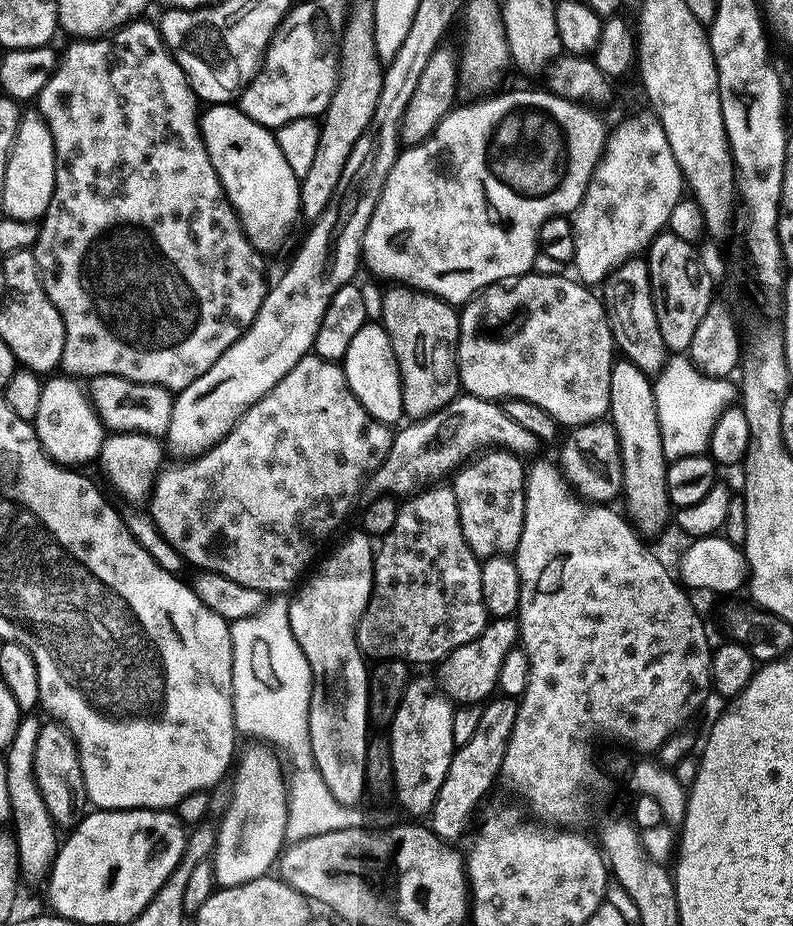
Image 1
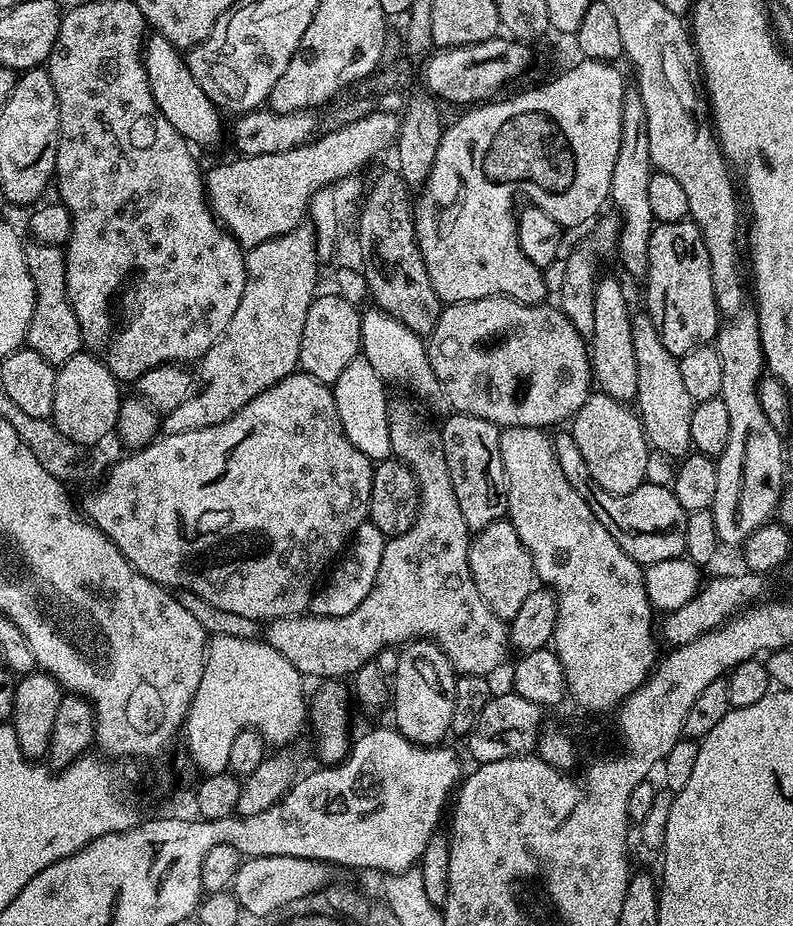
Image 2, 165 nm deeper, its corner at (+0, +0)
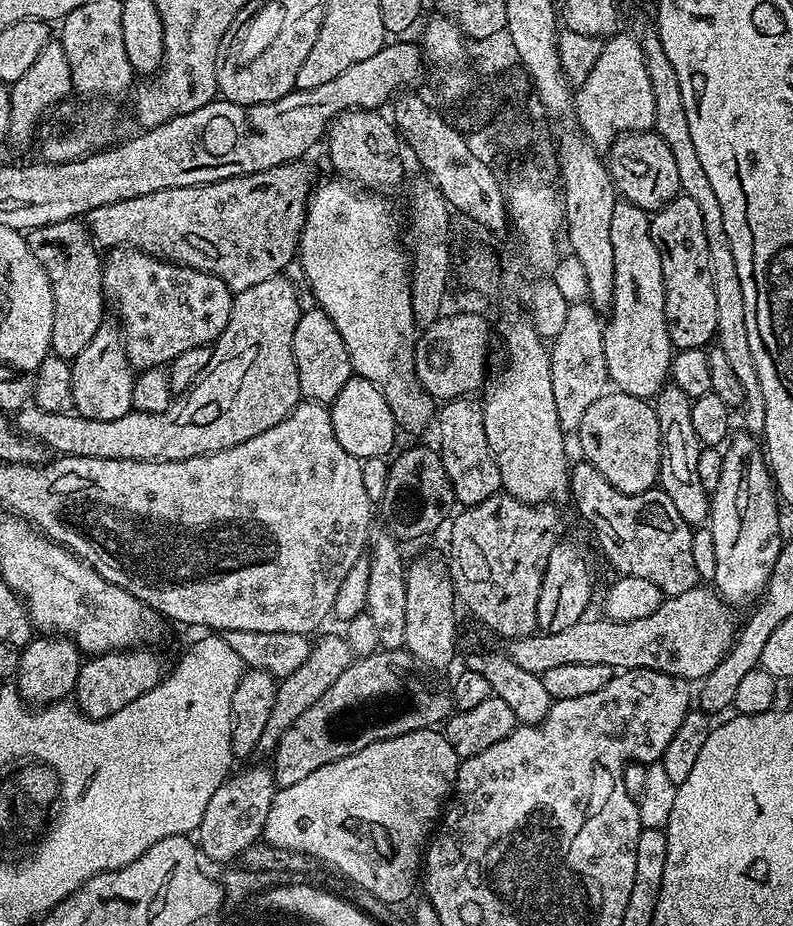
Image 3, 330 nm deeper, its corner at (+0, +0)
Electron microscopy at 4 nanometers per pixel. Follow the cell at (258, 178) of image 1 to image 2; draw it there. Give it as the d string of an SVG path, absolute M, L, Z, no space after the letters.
M152 34L144 41L144 69L150 82L150 90L154 94L154 102L162 110L166 122L178 130L185 140L193 145L216 144L220 140L221 109L213 104L212 99L194 82L194 74L190 74L188 61L181 49L167 40L165 36Z

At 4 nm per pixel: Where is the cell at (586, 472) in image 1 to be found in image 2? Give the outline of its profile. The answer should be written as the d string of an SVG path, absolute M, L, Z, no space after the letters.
M597 391L576 411L570 421L570 431L574 442L578 442L586 470L590 470L590 478L594 478L599 488L621 496L638 490L638 486L645 483L650 445L639 415L625 401Z

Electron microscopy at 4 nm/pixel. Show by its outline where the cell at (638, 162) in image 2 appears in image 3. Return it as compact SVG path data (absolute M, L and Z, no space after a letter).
M617 199L614 215L610 217L610 242L614 246L614 292L610 315L604 326L604 350L608 379L619 391L648 400L669 383L674 349L666 330L666 298L662 278L662 258L654 246L652 221L649 213L629 200Z

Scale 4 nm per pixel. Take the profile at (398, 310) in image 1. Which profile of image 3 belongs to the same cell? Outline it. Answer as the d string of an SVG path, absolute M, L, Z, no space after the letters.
M355 108L333 118L326 133L328 156L341 177L347 178L368 190L381 194L387 188L396 188L404 176L406 148L395 124L383 111L375 108Z

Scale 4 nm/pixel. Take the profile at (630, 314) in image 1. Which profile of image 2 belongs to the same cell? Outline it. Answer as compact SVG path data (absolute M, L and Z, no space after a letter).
M636 314L632 318L634 334L634 358L638 358L638 390L634 401L635 411L640 423L644 425L644 434L648 443L659 455L669 458L683 458L692 448L690 438L690 418L694 401L682 382L682 370L677 356L670 354L658 338L654 322L646 314Z

